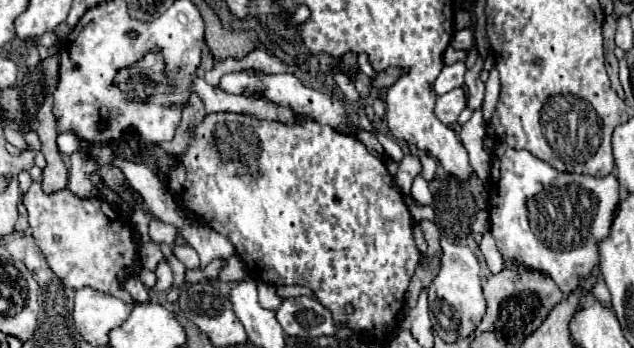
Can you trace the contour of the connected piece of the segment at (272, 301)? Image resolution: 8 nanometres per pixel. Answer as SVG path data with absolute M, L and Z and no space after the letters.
M260 283L260 289L258 289L258 297L260 297L260 305L264 305L264 309L272 309L276 311L282 303L282 299L276 295L276 289L268 283Z

